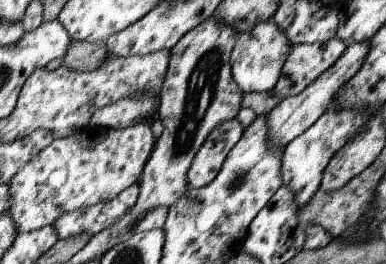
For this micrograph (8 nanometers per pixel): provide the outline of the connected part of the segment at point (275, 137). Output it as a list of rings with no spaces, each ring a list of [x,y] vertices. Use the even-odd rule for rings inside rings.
[[[358,42],[350,44],[340,59],[333,63],[326,71],[323,71],[304,91],[295,96],[288,96],[278,104],[267,115],[267,124],[269,125],[269,136],[271,144],[277,146],[287,146],[295,137],[302,135],[304,131],[322,117],[327,107],[332,103],[337,91],[362,67],[366,55],[370,51],[370,42]]]

